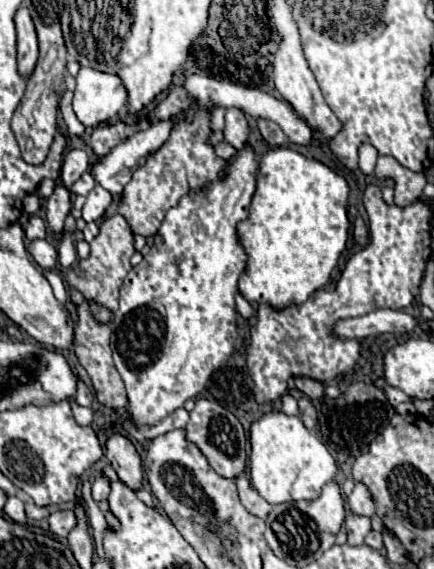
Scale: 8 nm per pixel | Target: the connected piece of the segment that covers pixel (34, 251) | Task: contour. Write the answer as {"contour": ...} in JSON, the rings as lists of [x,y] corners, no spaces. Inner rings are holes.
{"contour":[[[33,240],[29,244],[29,254],[45,270],[51,270],[57,264],[57,250],[47,240]]]}

